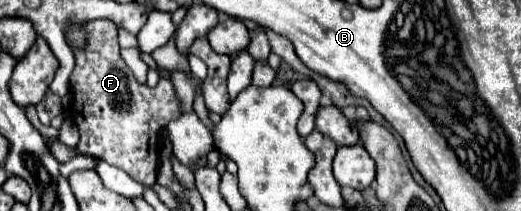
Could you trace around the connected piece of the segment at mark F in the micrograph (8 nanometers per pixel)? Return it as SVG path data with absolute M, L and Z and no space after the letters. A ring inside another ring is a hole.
M109 19L89 21L87 25L83 25L83 31L85 31L87 41L81 51L73 51L75 69L69 79L71 107L75 111L75 113L71 113L71 119L81 133L81 141L77 145L77 149L85 155L93 155L97 159L103 159L103 161L123 169L125 173L129 173L135 181L139 181L143 185L153 185L157 181L157 163L159 163L159 153L161 153L159 133L169 121L173 121L181 115L181 105L175 97L173 83L167 75L163 75L163 73L167 73L167 69L159 69L157 87L151 89L147 85L141 85L141 83L137 83L137 79L133 79L133 73L129 71L129 67L125 67L125 61L119 55L117 25L113 21L109 21Z

